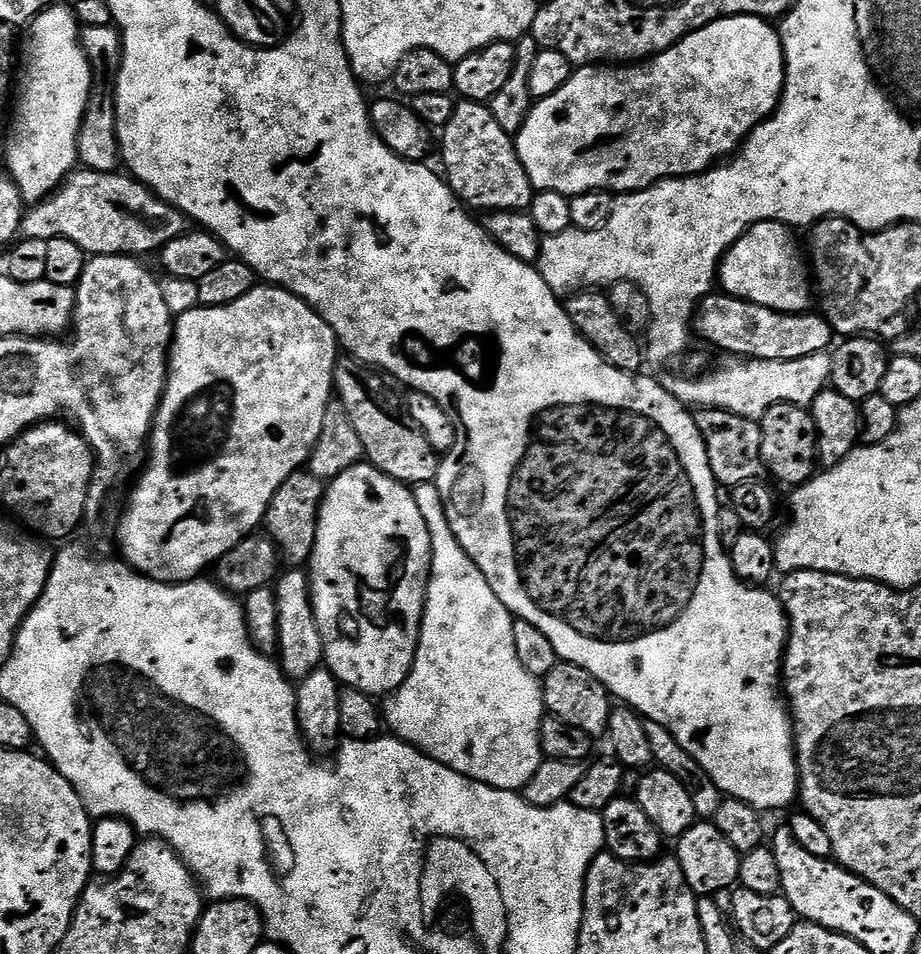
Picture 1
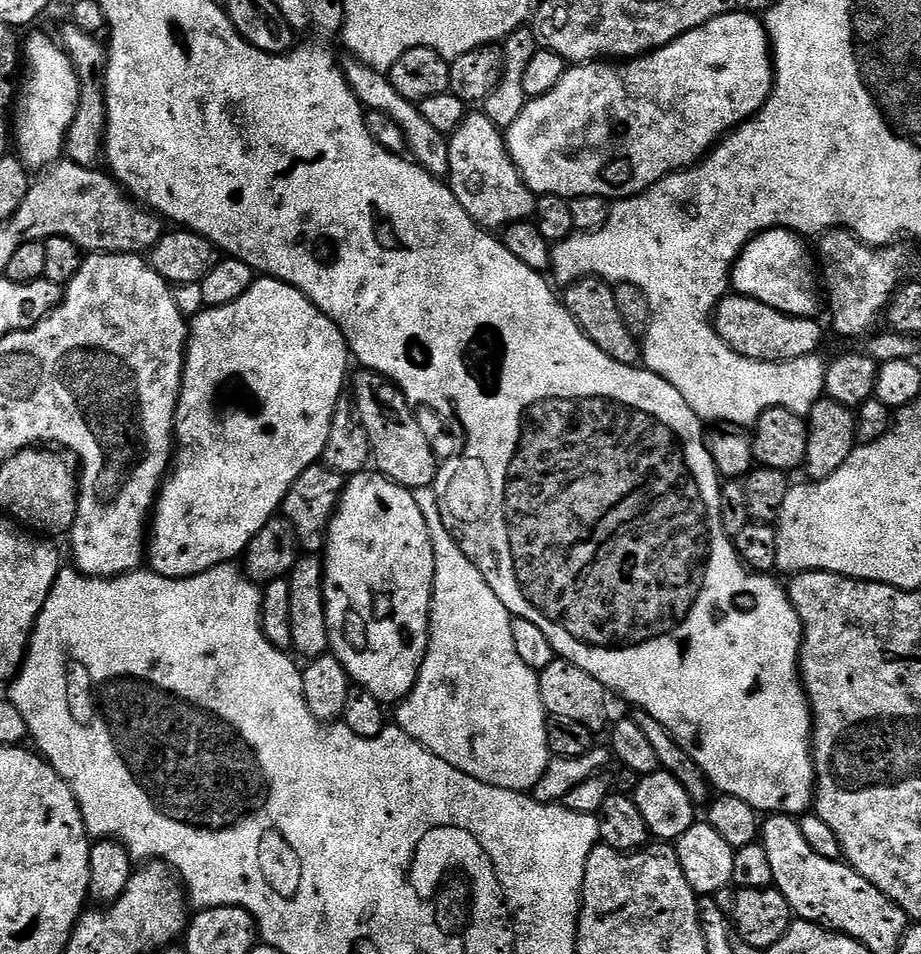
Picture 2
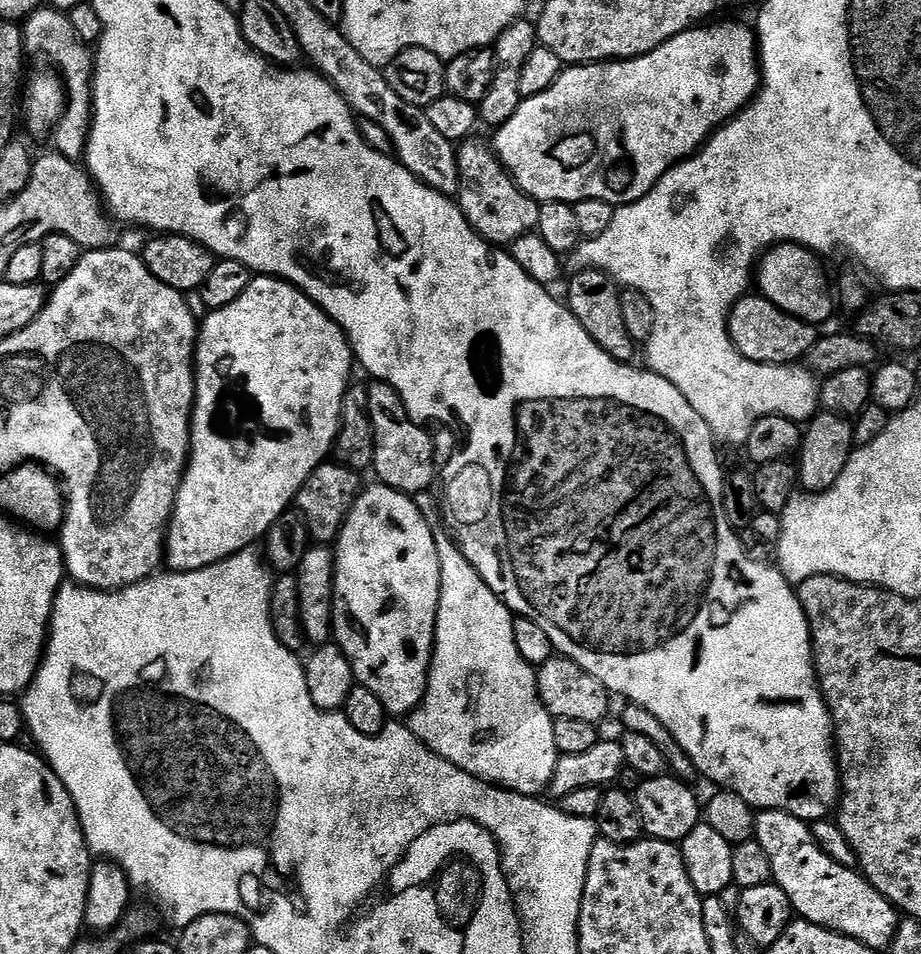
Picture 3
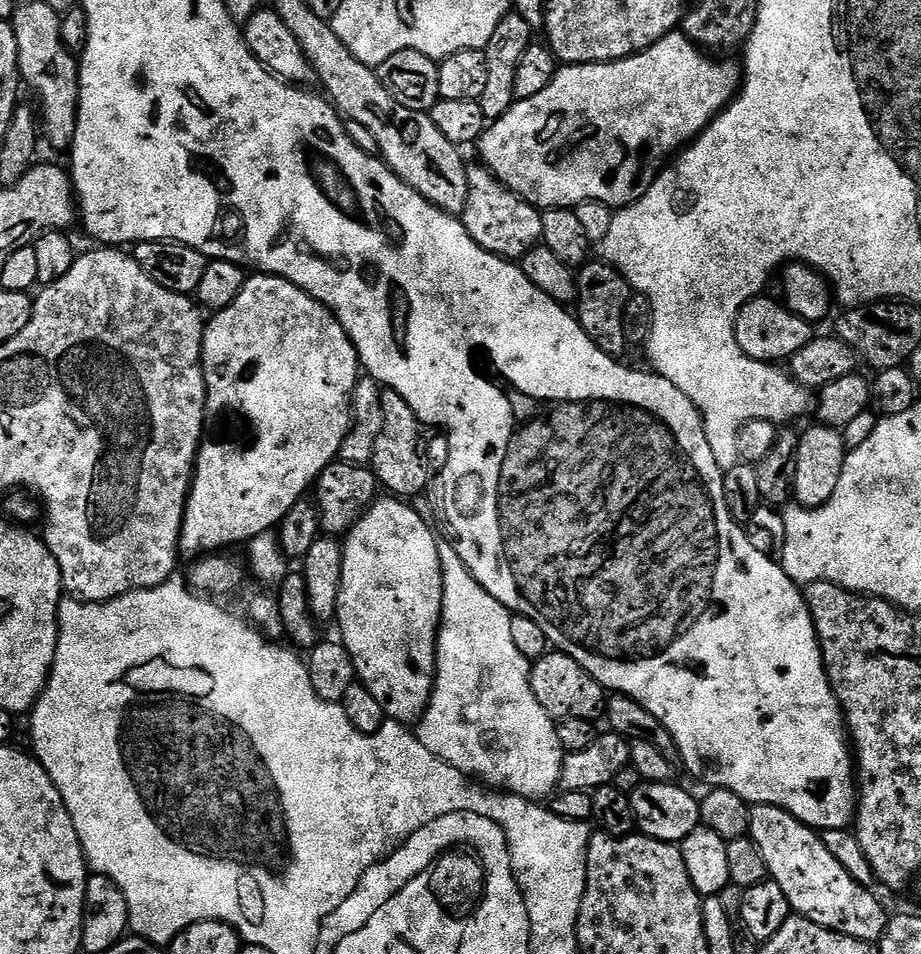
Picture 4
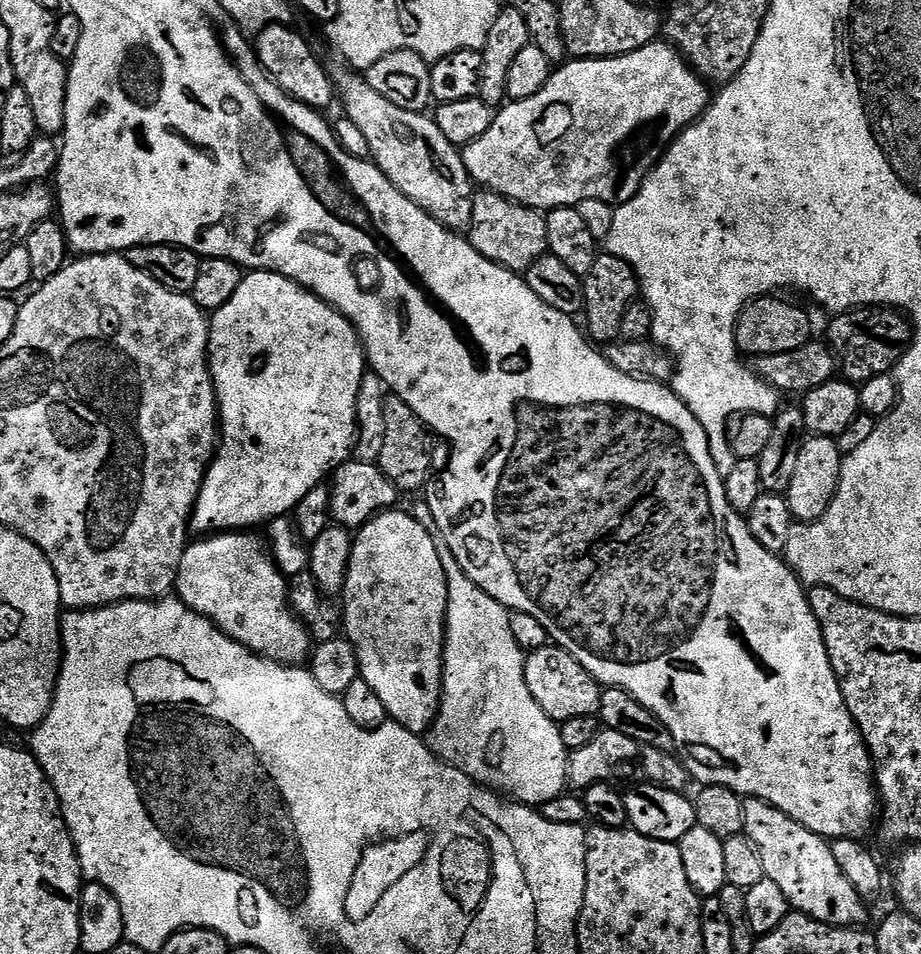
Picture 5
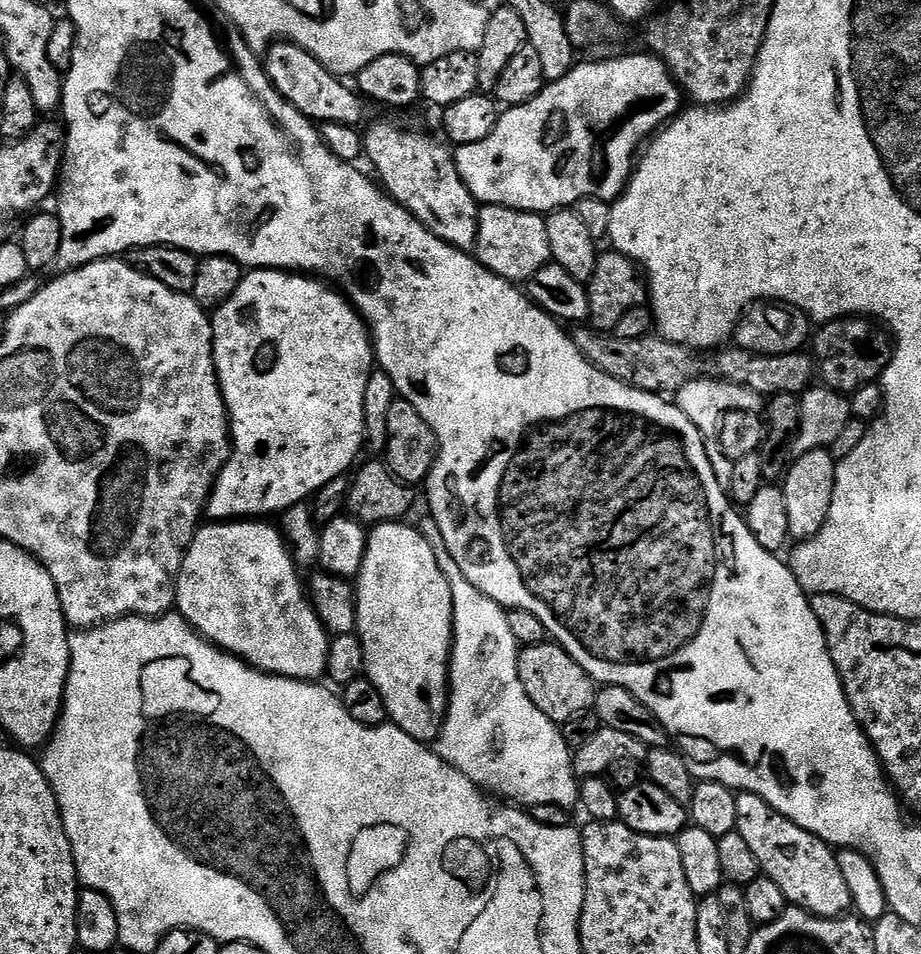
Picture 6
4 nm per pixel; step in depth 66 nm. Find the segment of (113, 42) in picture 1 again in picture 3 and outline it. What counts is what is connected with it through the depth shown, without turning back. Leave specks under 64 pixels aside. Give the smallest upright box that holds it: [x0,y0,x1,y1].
[23,6,94,162]

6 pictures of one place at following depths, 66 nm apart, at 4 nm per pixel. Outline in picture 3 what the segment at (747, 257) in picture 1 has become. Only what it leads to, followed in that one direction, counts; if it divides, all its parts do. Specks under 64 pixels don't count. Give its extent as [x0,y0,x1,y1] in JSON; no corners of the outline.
[754,244,838,326]

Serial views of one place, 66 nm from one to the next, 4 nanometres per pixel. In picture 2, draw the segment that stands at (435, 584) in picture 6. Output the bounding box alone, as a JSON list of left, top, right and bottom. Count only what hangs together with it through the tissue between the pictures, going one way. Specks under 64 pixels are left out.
[322,470,436,706]

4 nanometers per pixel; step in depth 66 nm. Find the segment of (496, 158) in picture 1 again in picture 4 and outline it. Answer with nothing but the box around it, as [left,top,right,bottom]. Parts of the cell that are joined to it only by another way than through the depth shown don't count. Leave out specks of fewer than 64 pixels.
[462,162,542,261]

